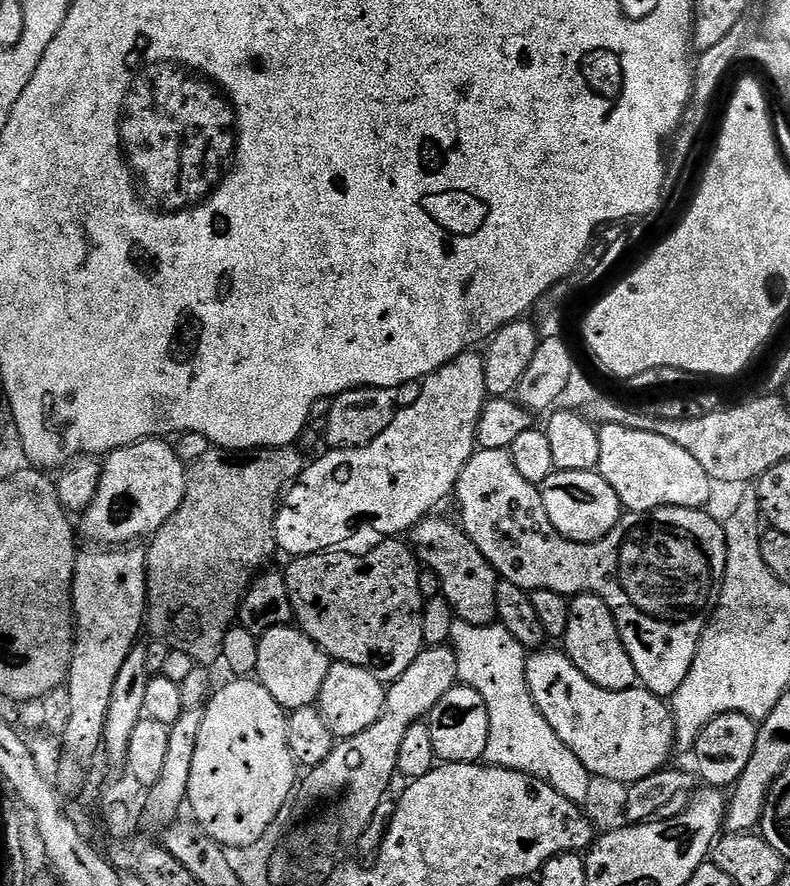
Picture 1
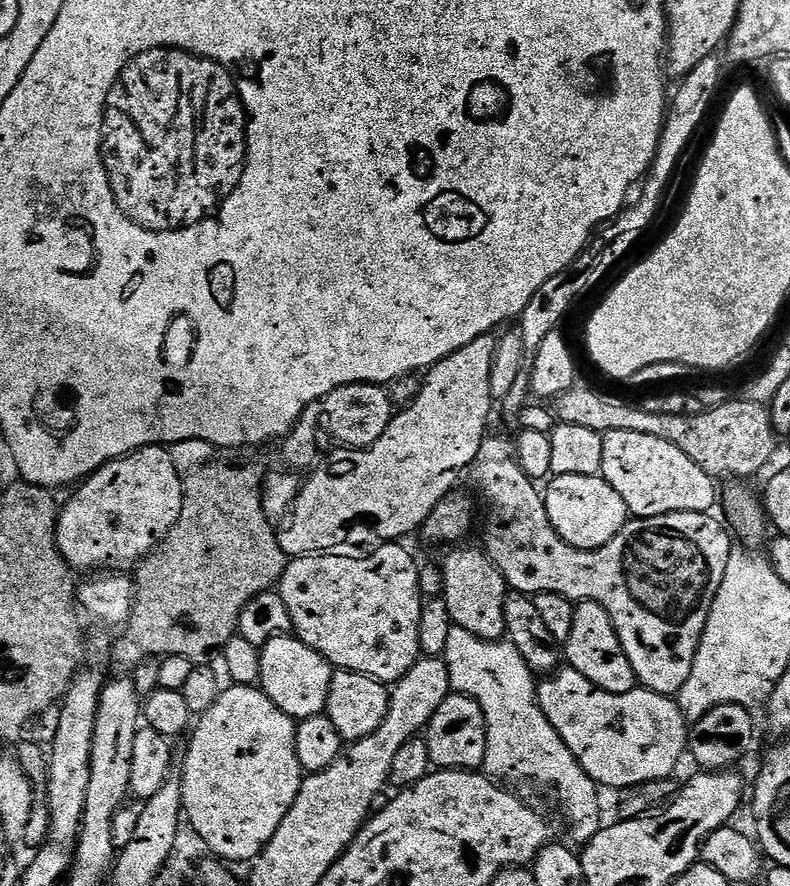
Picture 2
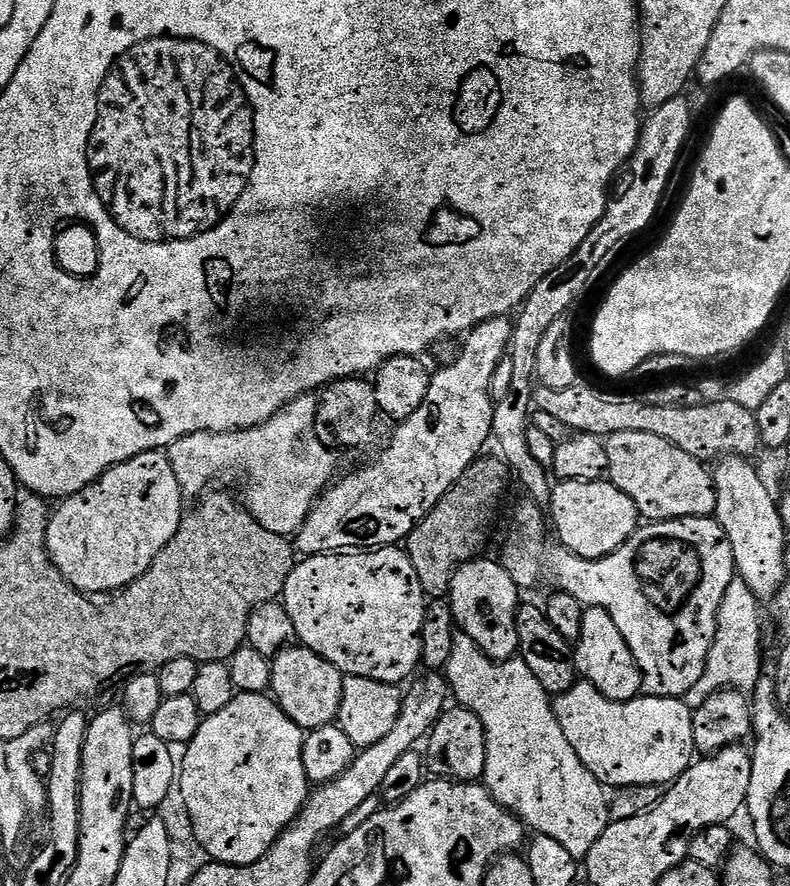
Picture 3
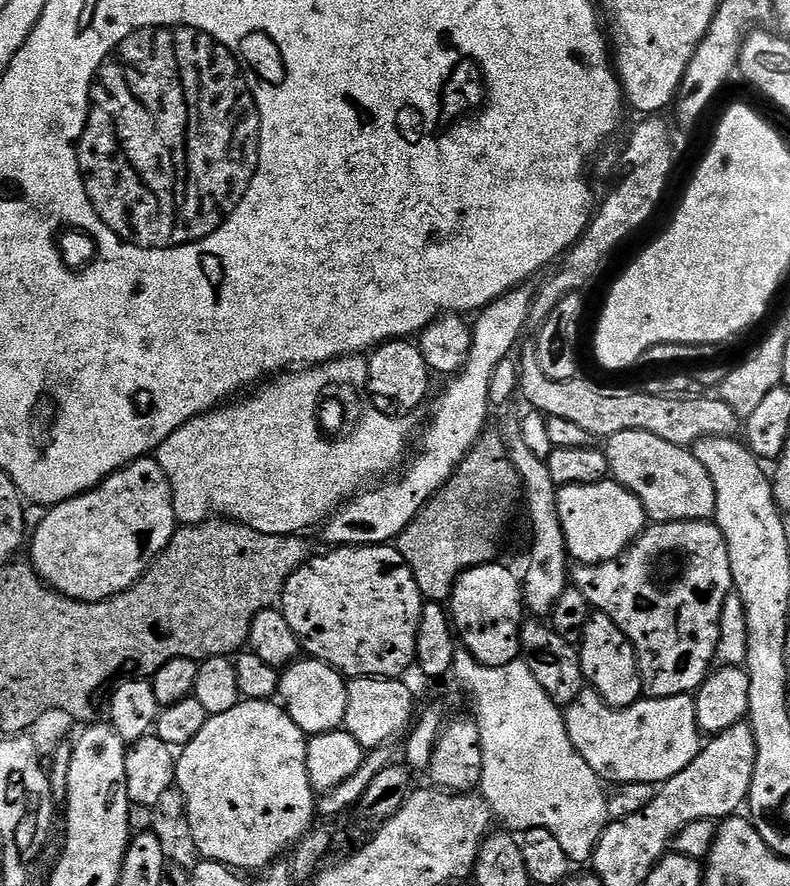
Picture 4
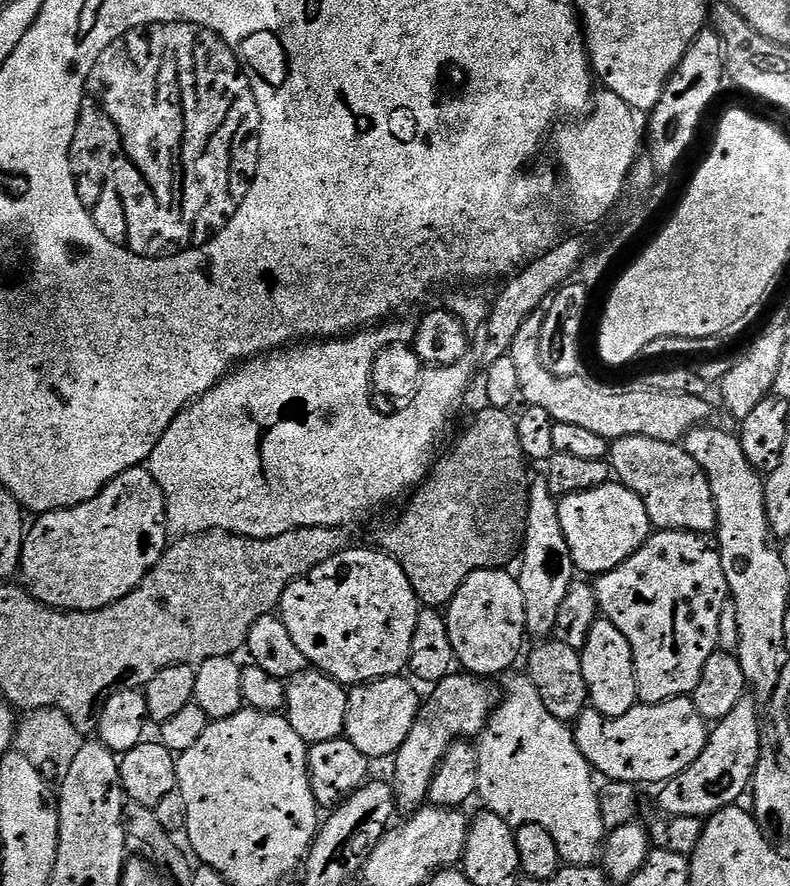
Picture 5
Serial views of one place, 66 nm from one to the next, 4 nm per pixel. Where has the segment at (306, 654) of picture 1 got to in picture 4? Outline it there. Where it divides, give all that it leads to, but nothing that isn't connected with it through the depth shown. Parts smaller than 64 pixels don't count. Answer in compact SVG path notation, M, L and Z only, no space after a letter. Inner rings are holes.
M301 658L280 672L279 703L290 714L290 718L294 718L294 726L298 726L305 737L343 729L347 693L348 680L340 675L337 668L331 668L321 660Z

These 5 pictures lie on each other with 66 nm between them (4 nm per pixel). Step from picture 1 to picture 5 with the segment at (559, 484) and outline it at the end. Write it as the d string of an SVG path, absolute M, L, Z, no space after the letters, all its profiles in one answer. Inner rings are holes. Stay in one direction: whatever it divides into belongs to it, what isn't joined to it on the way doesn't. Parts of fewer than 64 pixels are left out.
M609 482L585 492L569 492L559 501L559 505L558 518L562 522L562 534L566 534L566 546L570 546L570 558L577 573L588 578L613 572L618 566L625 564L654 531L642 498L638 498L636 492L619 482Z

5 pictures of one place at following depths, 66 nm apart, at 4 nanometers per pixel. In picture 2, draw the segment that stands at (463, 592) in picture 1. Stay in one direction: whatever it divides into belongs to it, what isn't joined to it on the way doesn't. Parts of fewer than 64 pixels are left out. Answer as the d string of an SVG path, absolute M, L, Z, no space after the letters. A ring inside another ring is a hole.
M456 546L444 556L442 571L444 574L444 590L442 598L450 610L453 625L462 630L470 630L483 640L503 640L507 633L506 598L509 594L504 575L494 566L487 552L476 548Z

